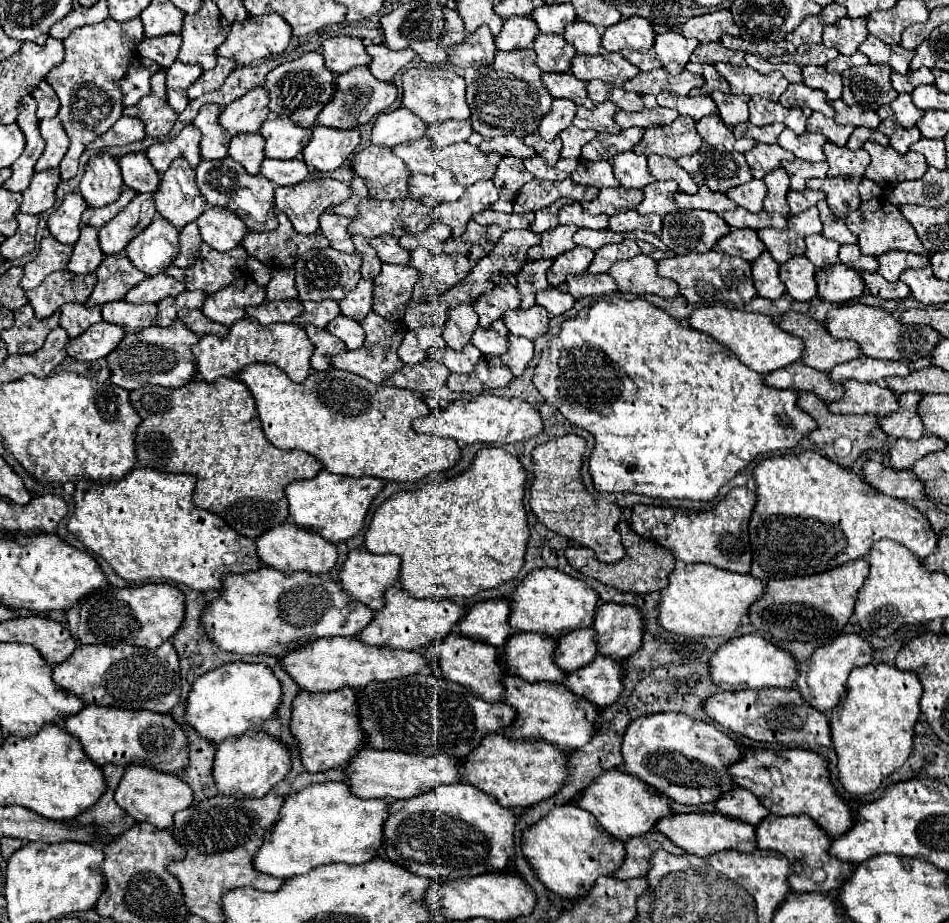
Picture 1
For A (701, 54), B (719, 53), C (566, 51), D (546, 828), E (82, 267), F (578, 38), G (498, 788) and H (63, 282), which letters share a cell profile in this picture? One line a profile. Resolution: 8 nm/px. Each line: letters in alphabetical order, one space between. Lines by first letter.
A B
C
D
E
F
G
H

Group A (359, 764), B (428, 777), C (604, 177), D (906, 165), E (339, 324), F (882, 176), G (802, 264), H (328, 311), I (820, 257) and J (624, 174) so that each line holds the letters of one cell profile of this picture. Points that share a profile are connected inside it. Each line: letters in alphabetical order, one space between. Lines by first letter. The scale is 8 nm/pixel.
A B
C
D F
E
G
H
I
J

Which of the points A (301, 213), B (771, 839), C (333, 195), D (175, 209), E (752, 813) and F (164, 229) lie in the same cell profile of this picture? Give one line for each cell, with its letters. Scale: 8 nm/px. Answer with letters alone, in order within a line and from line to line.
A C
B
D
E
F

